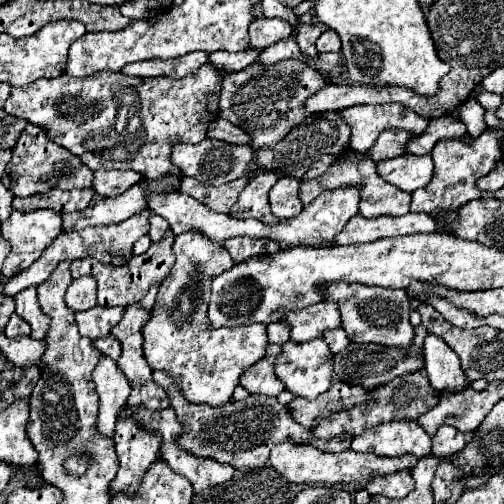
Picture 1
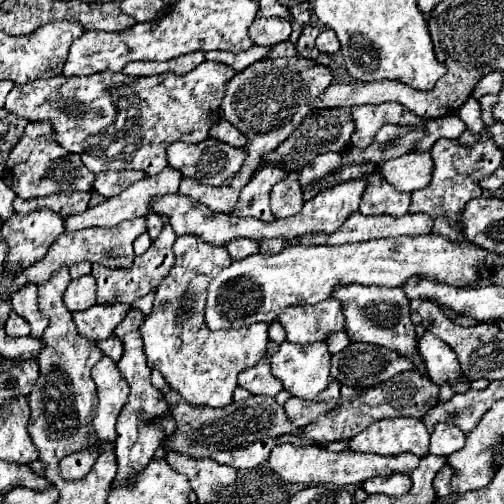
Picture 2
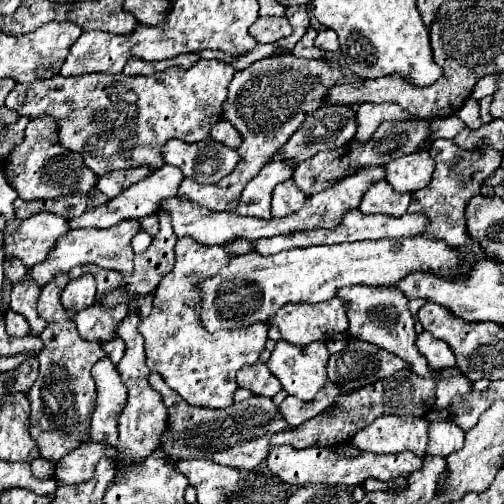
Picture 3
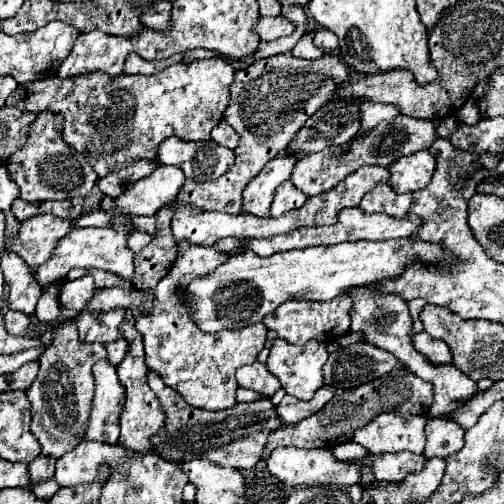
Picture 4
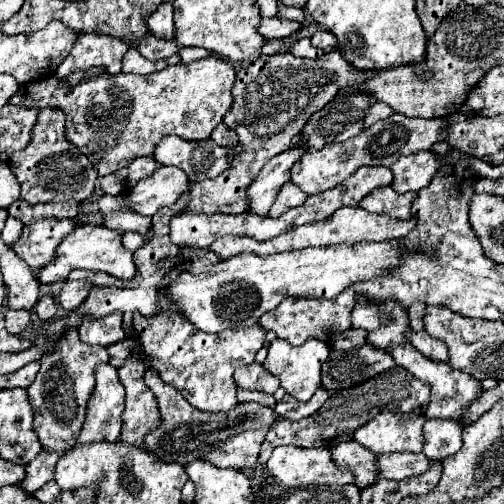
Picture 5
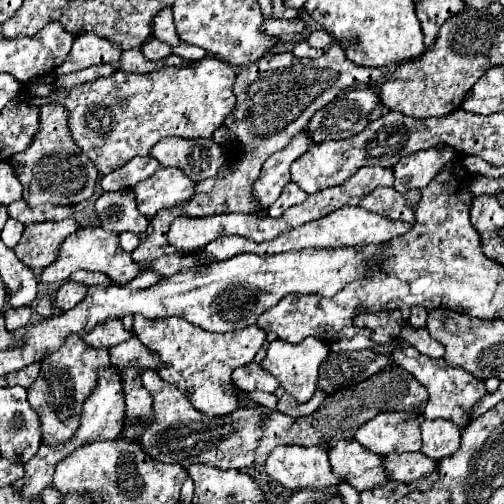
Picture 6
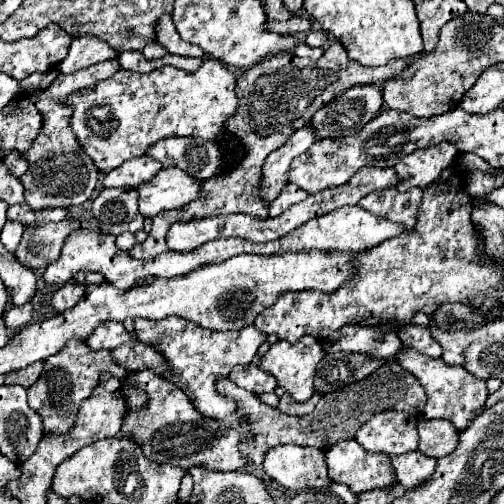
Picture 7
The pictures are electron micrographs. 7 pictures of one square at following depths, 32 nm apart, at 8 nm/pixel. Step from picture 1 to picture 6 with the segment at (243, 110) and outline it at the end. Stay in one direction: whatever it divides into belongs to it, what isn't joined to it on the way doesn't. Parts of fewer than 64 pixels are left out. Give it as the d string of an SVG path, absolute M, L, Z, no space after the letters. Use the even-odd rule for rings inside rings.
M332 44L328 52L320 58L296 58L290 52L284 54L264 54L256 64L246 66L236 76L234 96L236 106L226 116L224 124L238 136L238 156L230 170L222 170L216 178L208 178L196 184L194 194L188 202L182 202L172 208L164 208L152 218L152 234L132 252L132 258L148 272L150 264L162 254L177 253L177 249L168 244L168 228L174 216L212 216L212 214L228 214L228 212L244 212L244 214L260 214L256 210L256 202L252 200L252 184L260 174L262 164L280 148L286 148L290 138L304 130L304 124L312 118L314 112L324 108L336 94L344 88L358 88L370 84L384 76L384 72L392 72L390 68L360 68L354 66L346 56L340 44Z

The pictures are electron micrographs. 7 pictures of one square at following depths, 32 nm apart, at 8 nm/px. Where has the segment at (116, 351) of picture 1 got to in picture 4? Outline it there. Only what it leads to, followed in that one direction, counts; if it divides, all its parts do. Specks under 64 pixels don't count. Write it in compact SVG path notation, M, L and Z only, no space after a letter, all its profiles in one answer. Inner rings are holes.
M120 338L120 340L114 340L114 342L106 344L104 348L106 348L106 352L108 352L108 360L110 360L114 366L118 366L118 364L120 364L120 360L126 356L128 342Z

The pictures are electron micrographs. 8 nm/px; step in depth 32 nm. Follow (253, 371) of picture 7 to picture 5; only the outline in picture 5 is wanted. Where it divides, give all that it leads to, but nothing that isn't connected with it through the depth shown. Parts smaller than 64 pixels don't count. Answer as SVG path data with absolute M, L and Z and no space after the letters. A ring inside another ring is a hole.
M258 362L248 364L248 366L240 366L234 372L234 380L240 388L258 390L258 392L266 392L266 394L274 394L280 388L278 378L272 376L270 372L266 372L266 368Z

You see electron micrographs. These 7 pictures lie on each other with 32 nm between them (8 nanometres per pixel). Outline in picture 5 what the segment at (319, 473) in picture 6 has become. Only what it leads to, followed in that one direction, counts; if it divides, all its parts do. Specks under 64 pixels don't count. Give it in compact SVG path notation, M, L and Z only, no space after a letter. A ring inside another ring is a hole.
M278 446L266 462L268 472L288 488L300 486L344 486L354 484L354 474L348 468L338 468L332 462L328 448L296 448L296 446Z

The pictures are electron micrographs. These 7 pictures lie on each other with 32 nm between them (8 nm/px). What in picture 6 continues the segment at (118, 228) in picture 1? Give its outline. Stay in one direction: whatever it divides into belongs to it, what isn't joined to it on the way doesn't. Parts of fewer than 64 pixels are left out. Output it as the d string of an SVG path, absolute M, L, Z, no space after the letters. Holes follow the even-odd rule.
M76 228L76 232L72 232L64 244L60 246L58 258L46 266L40 274L42 282L66 282L68 276L74 270L90 270L90 272L102 272L108 278L112 278L116 284L126 286L128 282L132 282L138 274L140 274L140 264L136 264L128 252L124 252L118 244L118 234L116 232L108 232L104 228Z

